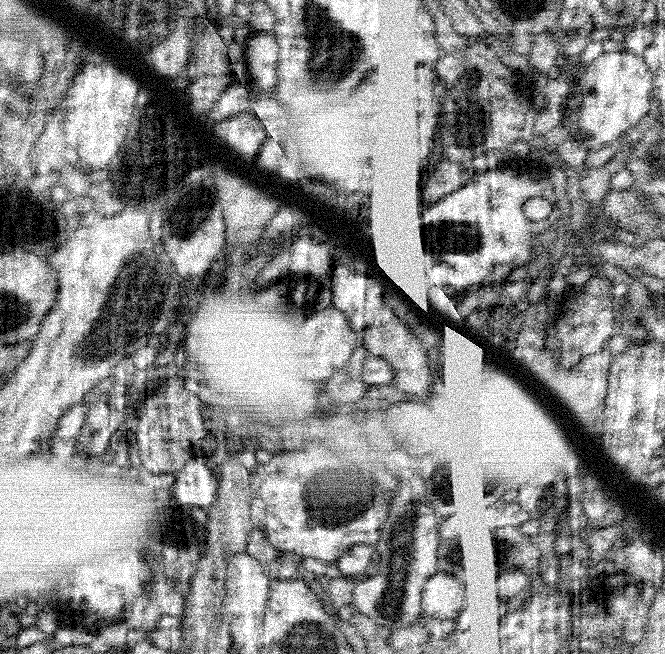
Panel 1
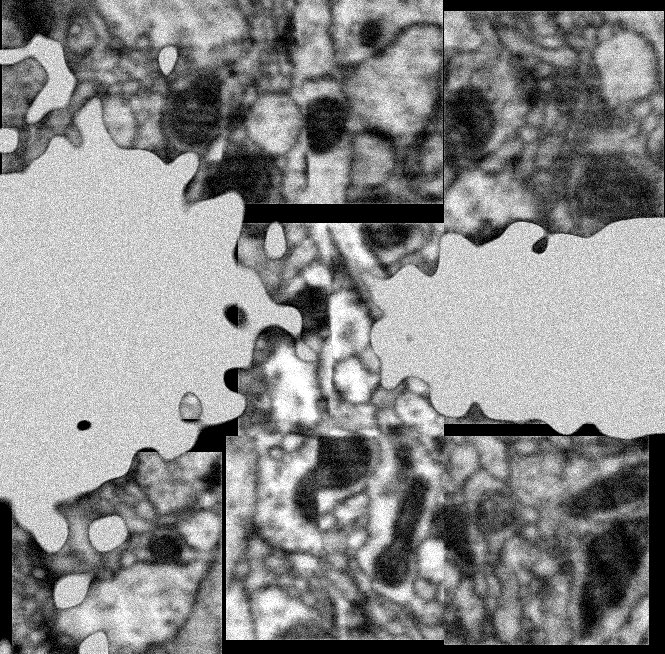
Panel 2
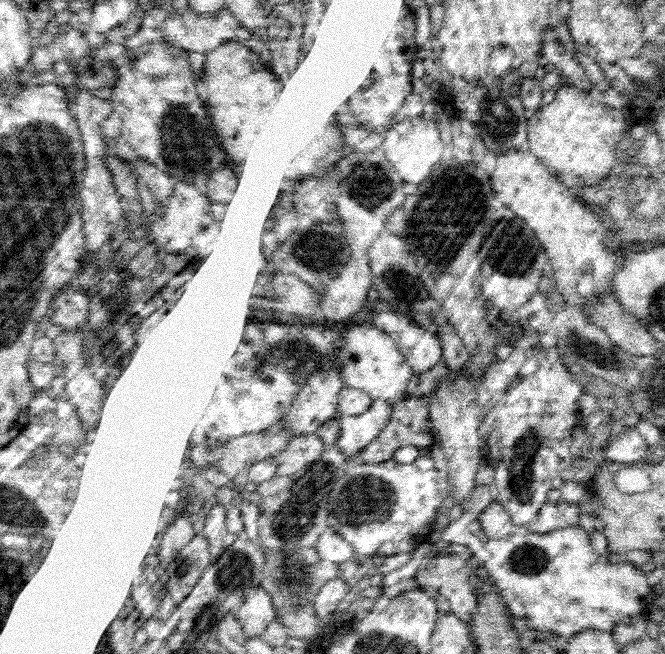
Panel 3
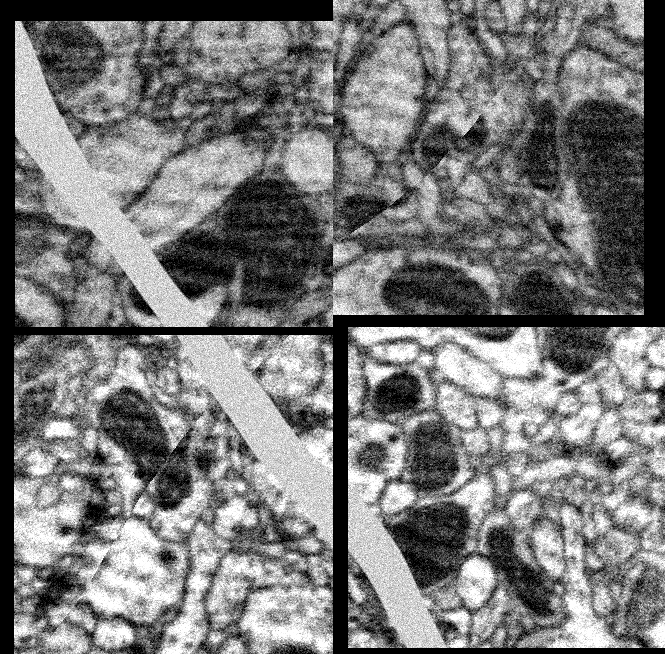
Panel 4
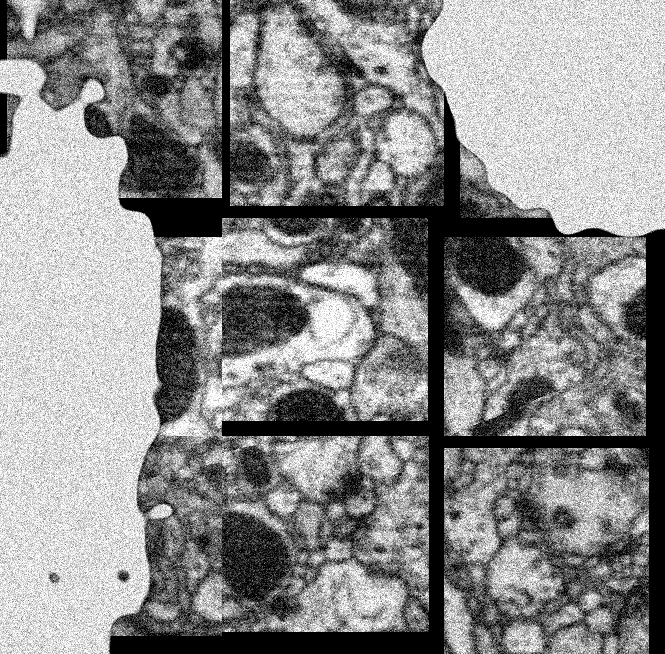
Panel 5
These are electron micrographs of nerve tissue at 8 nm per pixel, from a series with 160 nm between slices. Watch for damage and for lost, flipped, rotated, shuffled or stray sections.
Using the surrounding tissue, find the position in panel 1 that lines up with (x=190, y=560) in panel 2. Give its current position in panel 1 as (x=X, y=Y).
(x=187, y=533)

